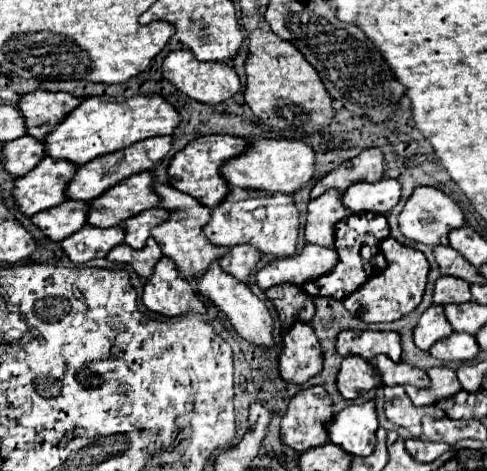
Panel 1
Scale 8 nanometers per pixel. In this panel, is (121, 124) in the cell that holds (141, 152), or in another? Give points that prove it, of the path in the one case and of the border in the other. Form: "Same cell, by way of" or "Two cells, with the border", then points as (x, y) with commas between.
Two cells, with the border (83, 165), (97, 157), (114, 153), (119, 149), (126, 149), (135, 143), (149, 139), (149, 137), (175, 135)

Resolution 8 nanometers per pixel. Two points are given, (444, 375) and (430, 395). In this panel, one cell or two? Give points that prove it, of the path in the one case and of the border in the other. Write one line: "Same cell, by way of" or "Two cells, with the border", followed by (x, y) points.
Same cell, by way of (437, 384)

